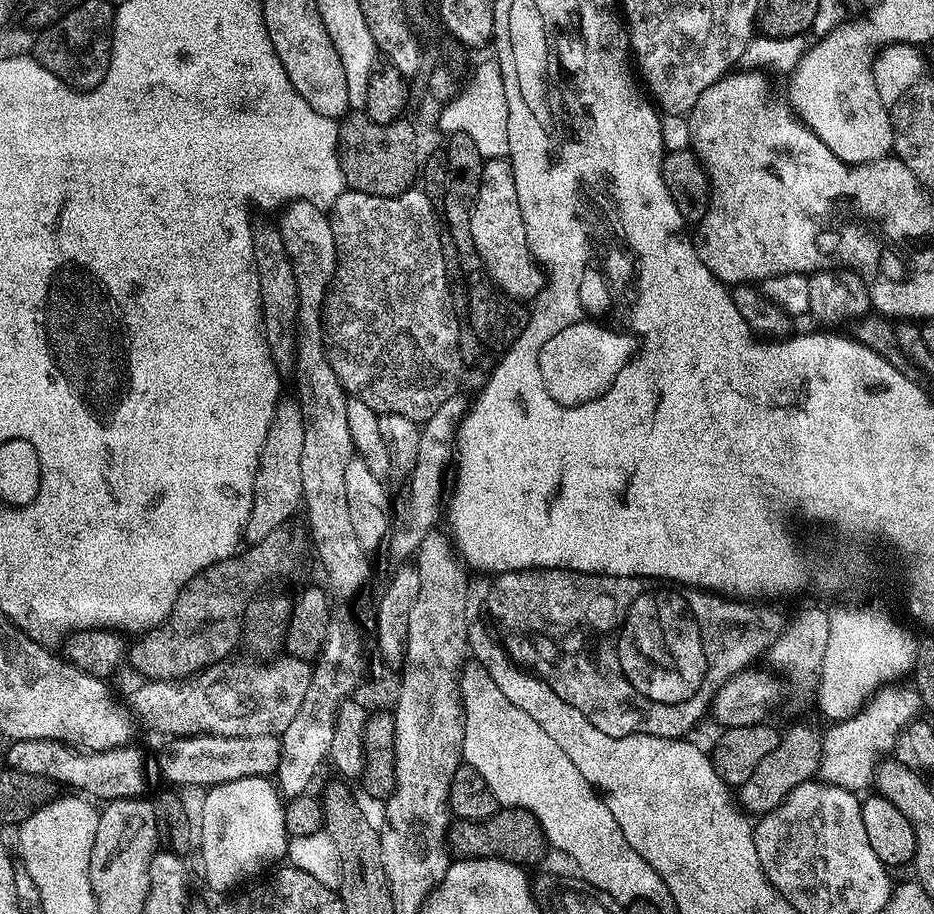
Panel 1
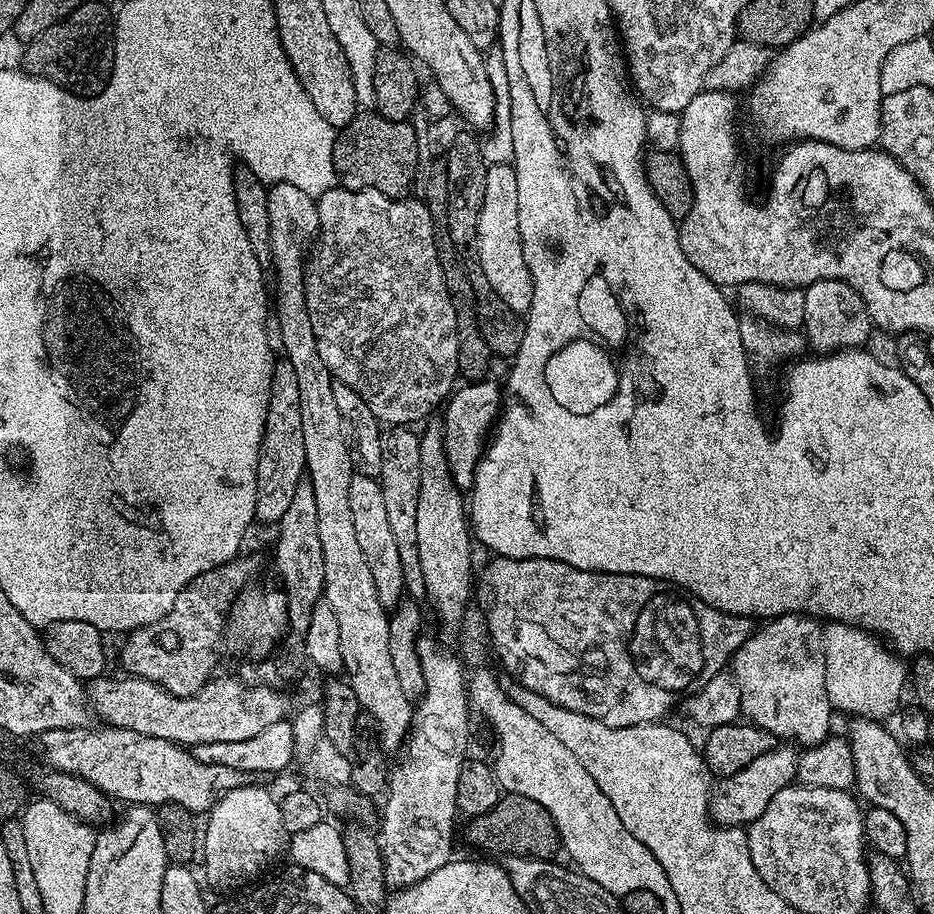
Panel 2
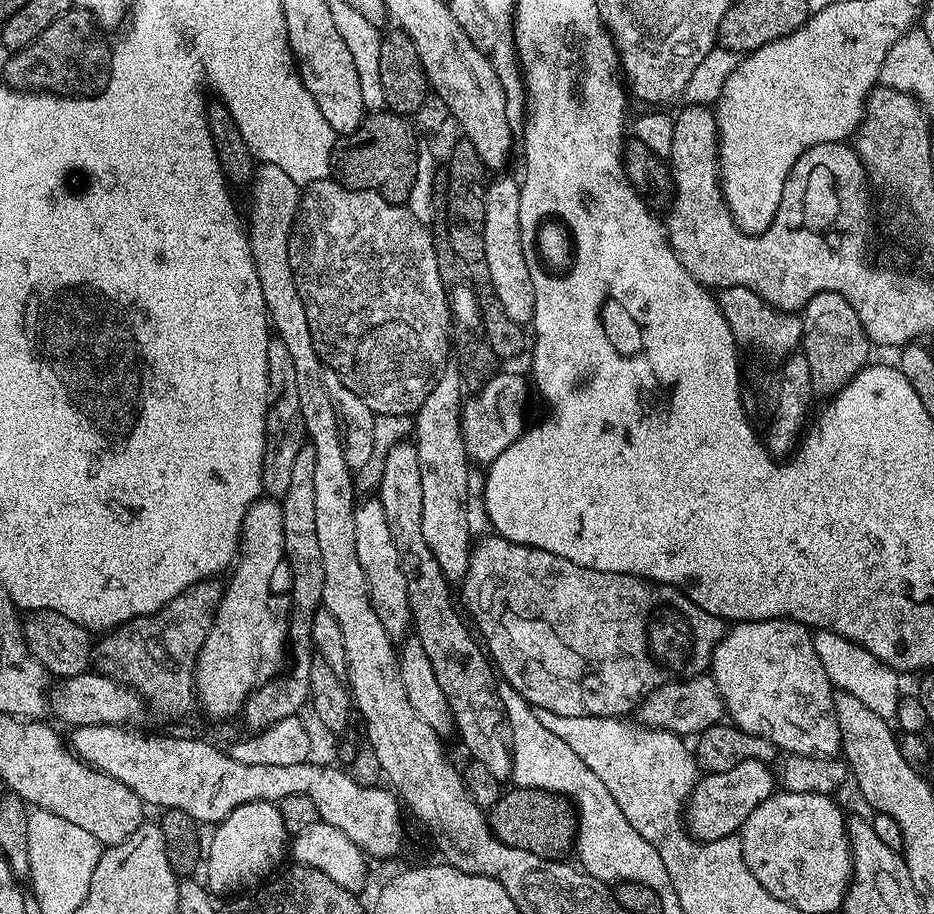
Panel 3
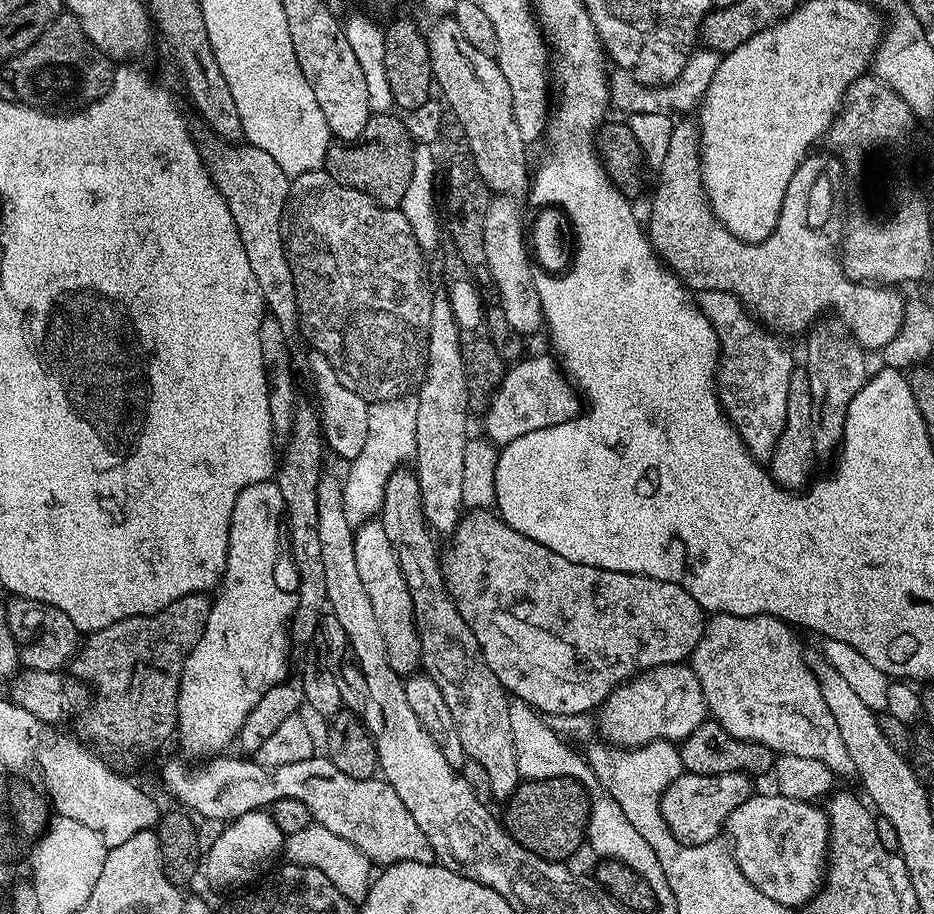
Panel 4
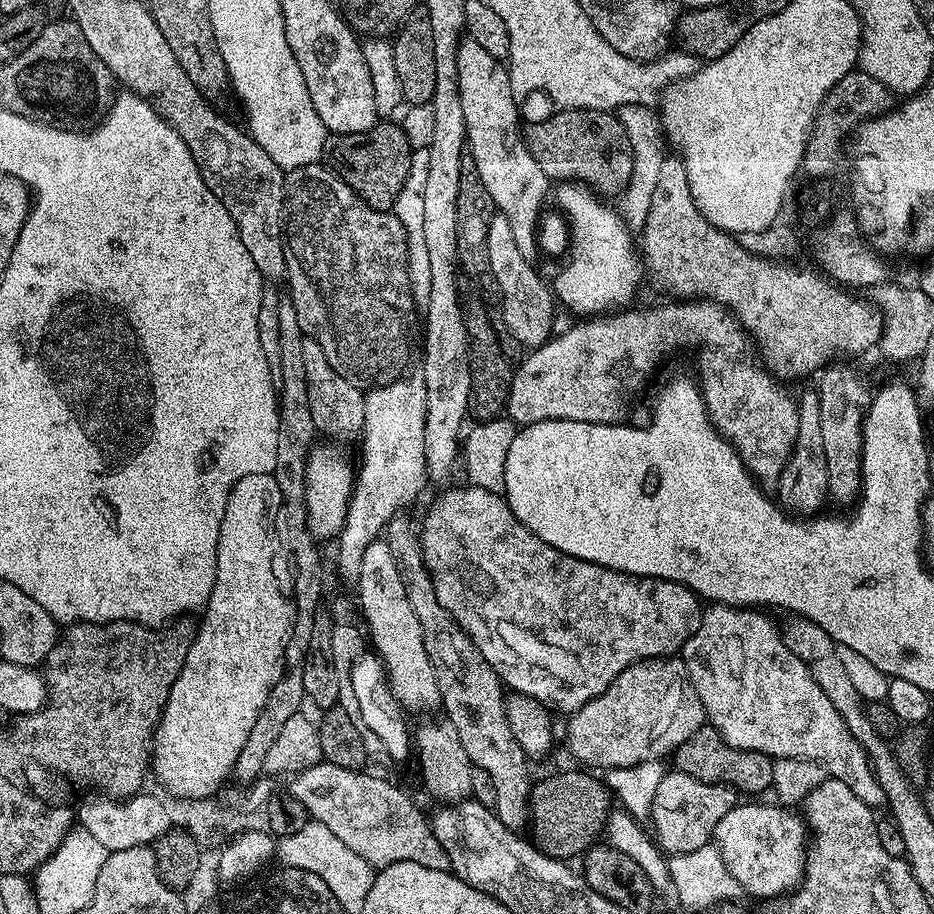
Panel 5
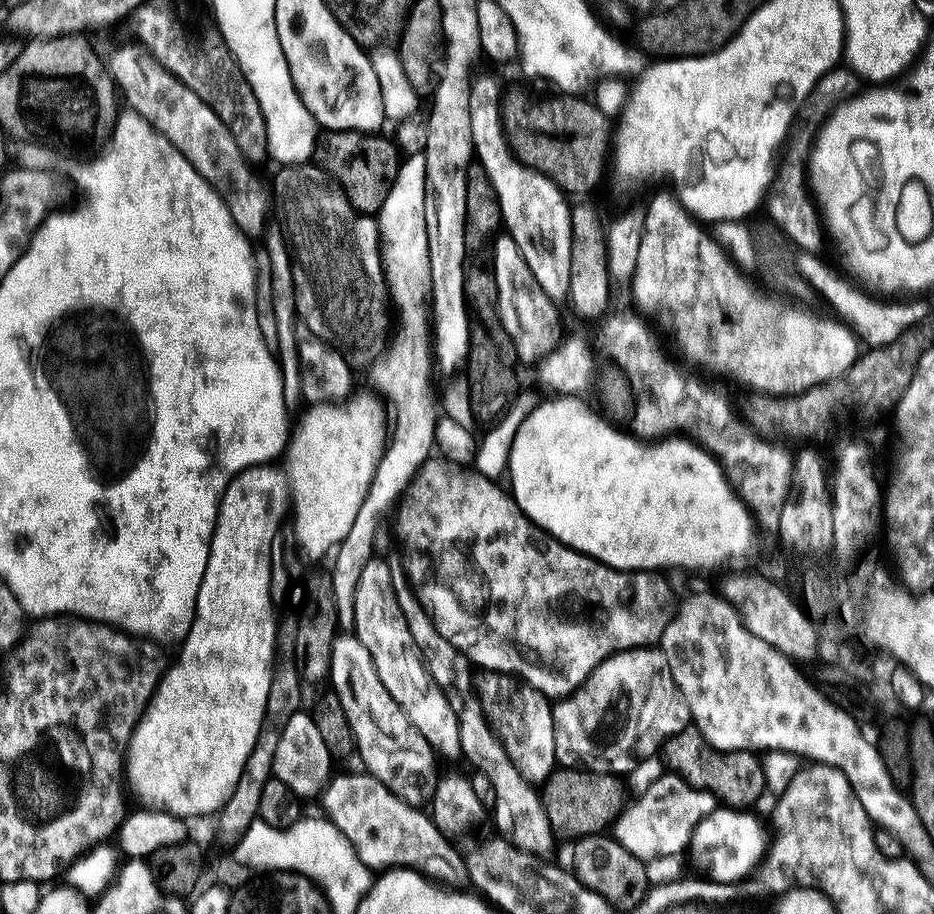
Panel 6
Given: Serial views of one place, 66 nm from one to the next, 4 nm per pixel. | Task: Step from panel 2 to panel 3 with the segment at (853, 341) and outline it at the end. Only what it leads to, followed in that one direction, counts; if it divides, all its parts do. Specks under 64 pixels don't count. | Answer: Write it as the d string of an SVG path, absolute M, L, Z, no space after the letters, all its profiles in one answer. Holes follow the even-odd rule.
M822 291L804 305L801 314L803 338L800 350L810 365L812 391L828 398L845 387L870 360L872 343L857 311L848 299L834 291Z

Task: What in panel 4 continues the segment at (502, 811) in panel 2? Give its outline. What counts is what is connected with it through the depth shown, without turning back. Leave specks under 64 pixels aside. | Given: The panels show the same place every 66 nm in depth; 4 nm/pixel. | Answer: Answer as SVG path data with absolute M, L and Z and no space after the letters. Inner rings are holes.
M564 776L557 780L542 780L535 785L536 796L528 800L524 790L518 790L506 801L508 808L502 815L502 823L509 832L515 834L521 841L532 846L548 844L546 855L548 859L557 862L571 861L571 856L579 850L576 841L576 824L572 820L583 821L586 816L586 793L584 787L576 780L567 780Z

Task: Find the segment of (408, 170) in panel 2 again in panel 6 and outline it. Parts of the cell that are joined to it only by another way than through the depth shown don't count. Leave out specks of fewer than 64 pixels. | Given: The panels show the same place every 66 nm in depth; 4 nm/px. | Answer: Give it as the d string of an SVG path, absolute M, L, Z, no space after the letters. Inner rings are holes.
M324 130L319 133L316 142L316 167L331 176L356 210L365 214L379 213L382 202L386 202L386 194L392 189L396 171L402 163L397 145L391 139L383 140L382 137L380 134Z

